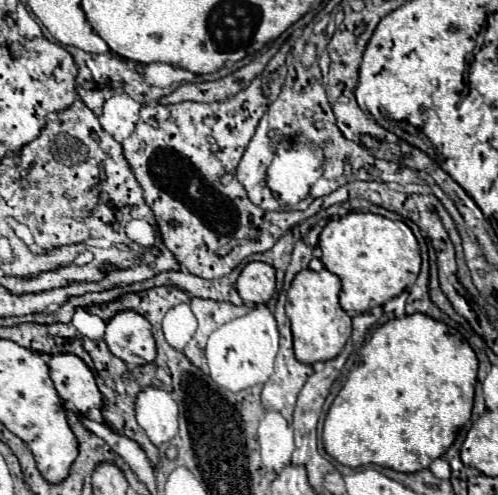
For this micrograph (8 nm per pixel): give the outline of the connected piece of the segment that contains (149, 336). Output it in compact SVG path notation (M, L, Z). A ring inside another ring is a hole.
M125 310L107 322L105 342L125 364L151 364L157 356L151 324L137 312Z

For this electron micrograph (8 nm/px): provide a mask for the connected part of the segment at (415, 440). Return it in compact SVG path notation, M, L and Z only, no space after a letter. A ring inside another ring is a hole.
M425 314L389 320L377 328L371 340L361 348L359 362L351 368L347 382L327 412L323 428L325 452L349 468L377 464L397 472L425 470L435 458L447 452L457 430L469 422L478 365L467 340L447 324L431 320Z

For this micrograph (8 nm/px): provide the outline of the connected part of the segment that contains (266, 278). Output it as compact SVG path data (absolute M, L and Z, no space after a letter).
M249 262L235 288L245 304L267 304L275 292L275 270L263 262Z

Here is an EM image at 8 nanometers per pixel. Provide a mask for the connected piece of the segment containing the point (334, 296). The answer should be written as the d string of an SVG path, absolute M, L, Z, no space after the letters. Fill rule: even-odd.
M301 270L287 292L287 316L291 320L291 331L293 335L293 348L295 358L303 364L313 362L325 362L335 358L345 342L351 336L351 318L347 312L343 312L339 304L339 290L341 280L331 274L329 270L313 272L313 270Z

